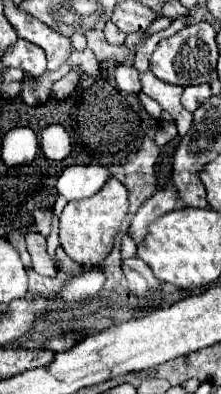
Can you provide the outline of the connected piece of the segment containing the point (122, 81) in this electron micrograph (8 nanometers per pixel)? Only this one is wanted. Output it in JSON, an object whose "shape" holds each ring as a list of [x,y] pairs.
{"shape":[[[118,66],[115,71],[115,80],[118,88],[124,92],[137,94],[141,91],[139,73],[133,67]]]}

